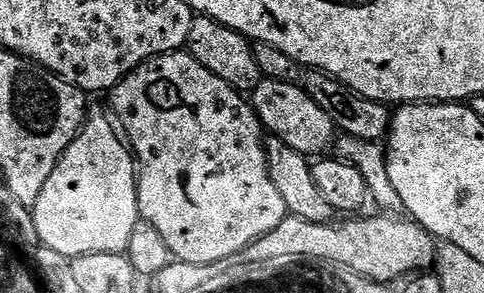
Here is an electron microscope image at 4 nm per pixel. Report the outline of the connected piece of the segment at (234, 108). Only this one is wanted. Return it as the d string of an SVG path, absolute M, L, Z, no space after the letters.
M187 51L160 53L150 61L144 61L142 65L132 69L126 77L122 77L118 85L108 94L108 97L110 103L113 104L114 114L112 113L112 116L119 122L120 128L127 138L127 144L135 154L137 162L137 211L140 220L146 221L159 231L170 254L176 260L199 263L200 265L217 265L228 262L233 259L228 259L228 257L233 257L236 253L237 256L244 254L245 248L252 241L257 241L263 235L267 235L267 231L275 231L275 227L279 227L279 223L283 223L287 212L278 188L271 181L271 175L268 171L266 138L261 137L263 126L260 119L257 118L257 112L253 110L252 104L242 94L238 93L236 89L232 89L227 83L223 83L223 79L219 79L219 75L211 75L211 71L207 71L207 67L203 67L203 63L199 63Z

